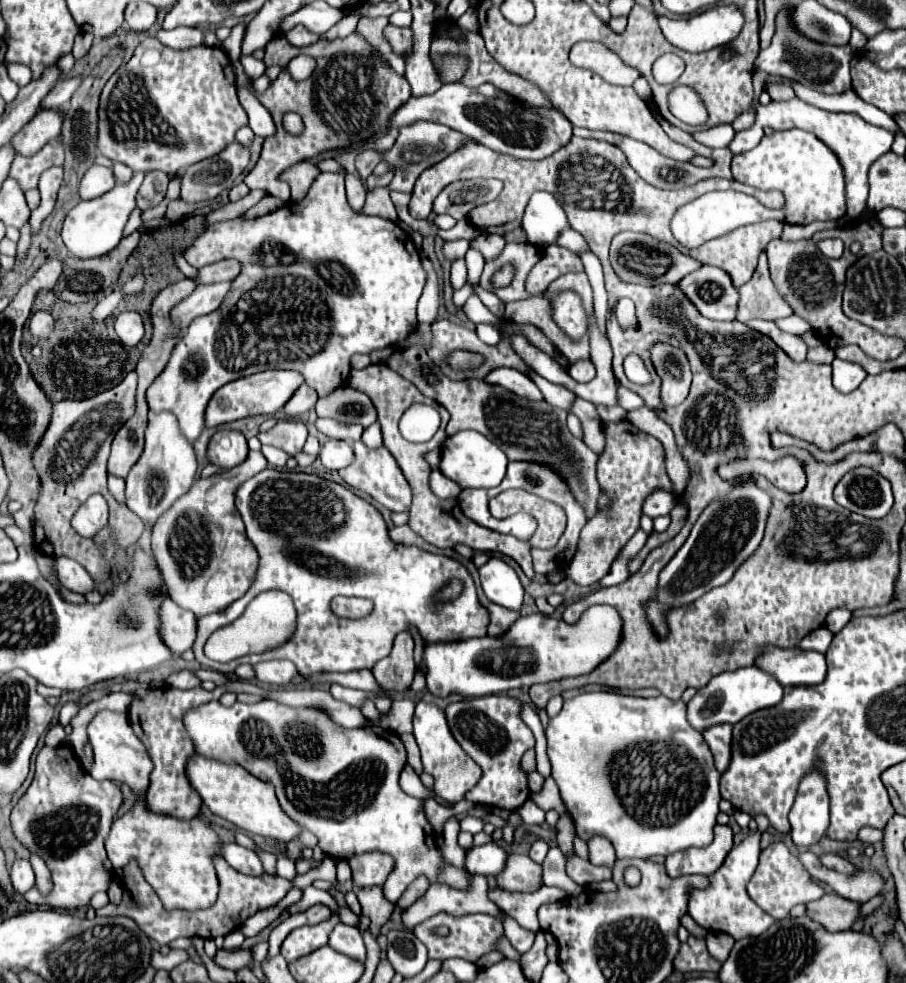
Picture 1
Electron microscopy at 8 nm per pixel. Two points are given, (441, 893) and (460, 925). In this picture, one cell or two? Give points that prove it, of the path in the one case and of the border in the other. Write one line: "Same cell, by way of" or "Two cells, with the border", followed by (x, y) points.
Two cells, with the border (412, 931), (423, 920), (438, 913), (449, 913), (452, 915), (485, 913), (496, 917), (501, 916)

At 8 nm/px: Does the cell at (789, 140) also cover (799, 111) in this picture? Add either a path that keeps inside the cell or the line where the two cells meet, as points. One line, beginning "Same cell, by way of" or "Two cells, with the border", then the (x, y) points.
Two cells, with the border (774, 131), (801, 129), (815, 134), (827, 148), (830, 148), (831, 152), (834, 152), (835, 156), (837, 156), (843, 169), (845, 198)

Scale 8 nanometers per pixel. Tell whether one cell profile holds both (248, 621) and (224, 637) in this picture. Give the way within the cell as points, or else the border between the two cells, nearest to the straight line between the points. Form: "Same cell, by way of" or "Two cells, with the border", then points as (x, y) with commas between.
Same cell, by way of (236, 632)

